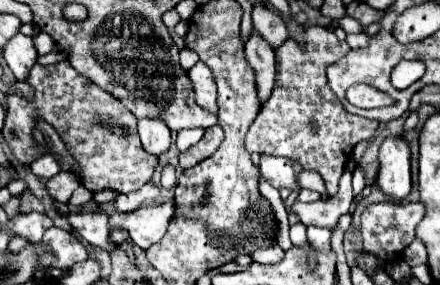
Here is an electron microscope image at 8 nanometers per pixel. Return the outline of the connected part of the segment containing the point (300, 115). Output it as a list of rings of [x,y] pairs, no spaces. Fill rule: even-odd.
[[[312,26],[306,28],[306,42],[298,44],[292,38],[284,42],[284,46],[280,46],[276,50],[276,66],[278,66],[278,74],[276,74],[276,84],[272,90],[270,100],[264,104],[264,108],[259,110],[256,120],[251,124],[245,141],[248,141],[248,152],[260,152],[260,154],[270,154],[270,156],[282,156],[282,158],[290,158],[300,162],[300,166],[304,170],[316,170],[324,184],[328,194],[336,194],[338,190],[338,180],[344,172],[346,162],[352,156],[352,150],[358,142],[362,140],[370,140],[378,128],[378,122],[370,122],[366,118],[360,116],[352,116],[344,110],[342,102],[332,94],[328,80],[326,80],[326,68],[334,62],[338,62],[344,54],[348,54],[350,46],[346,42],[340,42],[332,30],[322,28],[322,26]]]

